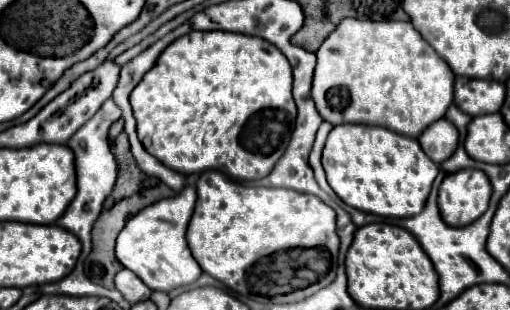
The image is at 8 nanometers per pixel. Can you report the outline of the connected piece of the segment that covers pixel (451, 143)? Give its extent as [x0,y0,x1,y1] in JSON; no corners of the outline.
[418,119,458,163]

